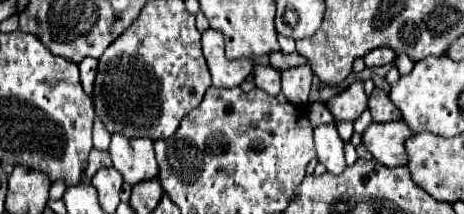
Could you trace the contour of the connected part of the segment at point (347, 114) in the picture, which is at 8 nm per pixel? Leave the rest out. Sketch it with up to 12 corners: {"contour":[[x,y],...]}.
{"contour":[[363,81],[327,101],[335,121],[353,121],[367,109]]}

